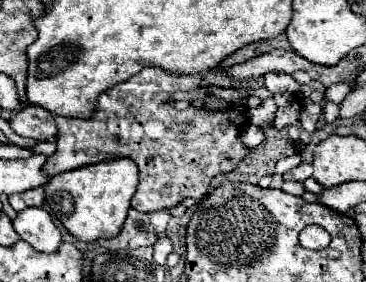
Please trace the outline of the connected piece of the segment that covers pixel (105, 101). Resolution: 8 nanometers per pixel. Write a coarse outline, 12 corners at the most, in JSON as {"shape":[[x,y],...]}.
{"shape":[[157,66],[55,114],[49,178],[127,156],[133,208],[203,200],[247,154],[247,108],[175,110],[201,74]]}

